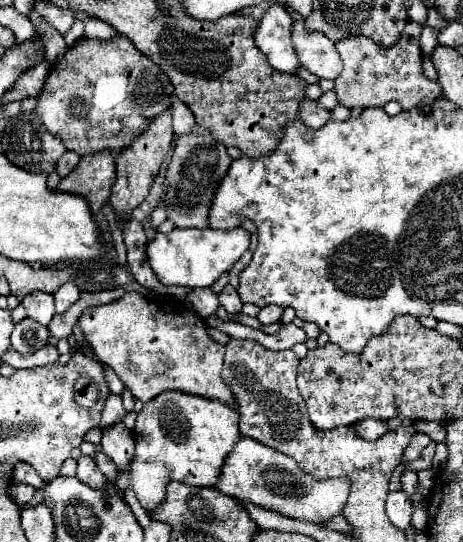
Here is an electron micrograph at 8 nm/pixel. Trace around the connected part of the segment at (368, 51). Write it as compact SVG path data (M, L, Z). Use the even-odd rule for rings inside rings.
M409 22L401 38L391 48L381 48L365 36L337 42L337 52L345 64L341 76L335 80L335 92L339 96L339 102L349 108L371 108L397 100L403 110L421 108L425 114L429 114L433 102L443 98L443 90L439 82L433 82L423 74L423 52L419 48L419 34L421 26L417 22Z

